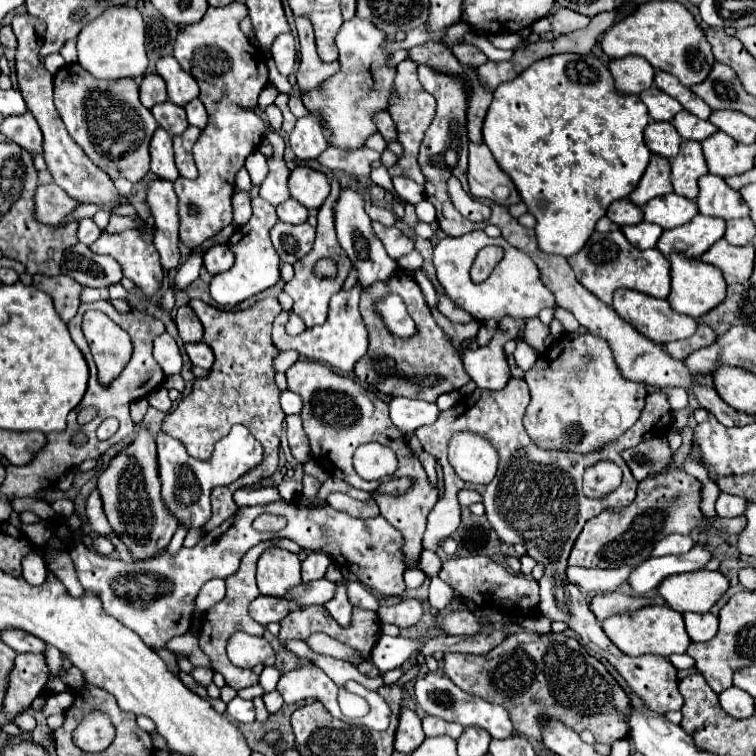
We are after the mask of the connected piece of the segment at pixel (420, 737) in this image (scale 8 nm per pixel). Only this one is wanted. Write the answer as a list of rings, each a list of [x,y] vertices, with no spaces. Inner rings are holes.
[[[402,707],[402,717],[398,719],[396,737],[394,737],[396,751],[402,751],[402,753],[410,755],[424,739],[426,739],[426,735],[422,731],[420,717],[414,711]]]

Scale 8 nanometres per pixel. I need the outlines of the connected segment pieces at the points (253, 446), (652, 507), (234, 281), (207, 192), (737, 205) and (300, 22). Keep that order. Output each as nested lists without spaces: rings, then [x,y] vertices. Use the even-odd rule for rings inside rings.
[[[240,424],[234,425],[230,433],[215,444],[210,461],[194,459],[192,455],[188,455],[186,447],[182,447],[182,443],[178,443],[178,439],[174,439],[172,435],[166,435],[162,431],[158,431],[158,435],[156,435],[156,445],[158,445],[158,477],[162,483],[162,503],[164,503],[166,511],[170,511],[170,515],[174,515],[174,519],[178,519],[178,525],[184,529],[206,525],[206,521],[210,519],[210,491],[212,491],[212,487],[228,485],[232,481],[236,481],[248,469],[256,467],[258,461],[262,461],[262,445],[250,435],[250,431],[246,427]]]
[[[670,469],[664,473],[656,473],[638,485],[638,495],[634,503],[620,509],[606,509],[598,517],[590,519],[582,533],[578,535],[572,553],[570,565],[578,567],[600,567],[600,569],[616,569],[622,565],[640,565],[650,557],[650,549],[656,541],[670,533],[688,535],[694,529],[720,529],[728,535],[740,533],[746,527],[746,517],[730,517],[730,519],[714,519],[706,517],[700,509],[700,489],[702,483],[680,471]]]
[[[254,197],[250,221],[246,225],[238,227],[228,241],[228,247],[236,259],[234,267],[228,269],[226,273],[214,275],[210,281],[210,295],[218,305],[236,305],[236,303],[272,287],[280,279],[280,271],[278,271],[280,259],[270,243],[270,235],[268,235],[268,231],[276,225],[276,221],[278,221],[278,215],[276,215],[274,207],[260,197]]]
[[[230,3],[226,7],[208,7],[202,21],[194,25],[186,25],[174,43],[174,57],[188,71],[200,85],[200,101],[208,111],[208,125],[202,129],[196,145],[194,145],[194,161],[198,167],[196,179],[178,177],[174,181],[174,191],[178,195],[178,209],[180,209],[180,239],[188,249],[202,245],[206,239],[216,235],[220,229],[232,223],[232,193],[234,193],[234,177],[244,167],[244,161],[250,153],[254,153],[260,141],[268,133],[268,125],[262,117],[254,111],[258,105],[258,97],[262,89],[268,85],[268,67],[260,69],[260,51],[242,35],[238,21],[246,15],[246,7],[242,3]],[[190,209],[196,209],[196,215]]]
[[[704,175],[698,181],[700,195],[696,199],[698,211],[702,215],[728,219],[742,219],[748,217],[748,207],[738,191],[726,185],[726,181],[718,175]]]
[[[296,19],[298,29],[298,43],[300,43],[300,65],[296,71],[296,79],[302,91],[310,91],[322,83],[322,79],[328,79],[340,69],[338,60],[333,64],[320,61],[316,53],[316,41],[314,41],[314,27],[310,27],[308,19]]]

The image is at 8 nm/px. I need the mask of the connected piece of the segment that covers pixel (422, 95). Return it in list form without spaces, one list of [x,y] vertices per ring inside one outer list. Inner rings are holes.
[[[410,59],[402,61],[402,63],[396,67],[394,99],[390,99],[388,111],[390,111],[390,117],[392,117],[394,123],[396,123],[398,143],[402,145],[404,153],[402,153],[402,157],[398,159],[398,163],[396,163],[392,169],[388,169],[388,171],[390,171],[390,177],[402,175],[402,177],[410,177],[410,179],[414,179],[416,183],[424,185],[424,175],[422,175],[422,171],[420,171],[420,167],[418,167],[418,163],[416,163],[416,157],[418,157],[418,149],[420,149],[420,145],[422,145],[424,133],[426,133],[428,125],[430,125],[432,119],[434,119],[434,107],[436,107],[436,103],[434,103],[432,95],[422,89],[422,85],[420,85],[420,81],[418,81],[416,69],[418,69],[418,65],[416,65],[414,61],[410,61]]]

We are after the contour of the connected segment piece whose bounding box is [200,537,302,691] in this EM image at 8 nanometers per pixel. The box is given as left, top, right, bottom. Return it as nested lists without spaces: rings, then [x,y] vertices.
[[[274,537],[274,539],[268,539],[268,541],[262,541],[262,543],[254,545],[254,547],[244,555],[244,559],[242,559],[242,563],[240,563],[240,569],[238,569],[234,575],[230,575],[230,577],[226,579],[226,597],[224,597],[220,603],[216,603],[216,605],[214,605],[208,613],[204,613],[204,617],[202,617],[200,649],[210,657],[212,669],[218,671],[218,673],[222,673],[224,679],[226,679],[226,683],[228,683],[230,687],[234,687],[236,691],[238,691],[238,689],[244,689],[244,687],[250,687],[250,685],[256,685],[256,683],[258,683],[258,675],[252,673],[250,669],[240,669],[240,667],[231,664],[226,655],[226,641],[228,641],[228,637],[236,631],[236,627],[242,629],[242,631],[246,631],[246,633],[250,633],[250,635],[264,635],[264,627],[262,627],[260,623],[254,623],[254,619],[250,619],[250,615],[248,615],[248,605],[252,603],[252,599],[256,599],[256,597],[260,595],[260,591],[258,591],[258,587],[256,587],[256,561],[258,561],[260,553],[266,551],[266,549],[270,549],[270,547],[280,547],[280,549],[286,549],[286,551],[290,551],[290,553],[300,553],[300,551],[302,551],[294,541],[284,539],[284,537]]]

